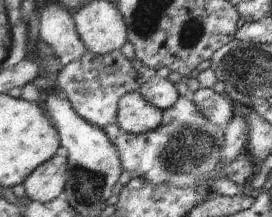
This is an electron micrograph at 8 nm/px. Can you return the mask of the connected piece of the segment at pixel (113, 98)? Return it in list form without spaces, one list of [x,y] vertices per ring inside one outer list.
[[[89,51],[83,59],[69,64],[58,74],[59,87],[67,95],[74,110],[84,120],[101,129],[118,123],[119,102],[127,94],[139,91],[148,80],[131,66],[131,62],[120,51],[107,55],[95,55]]]

